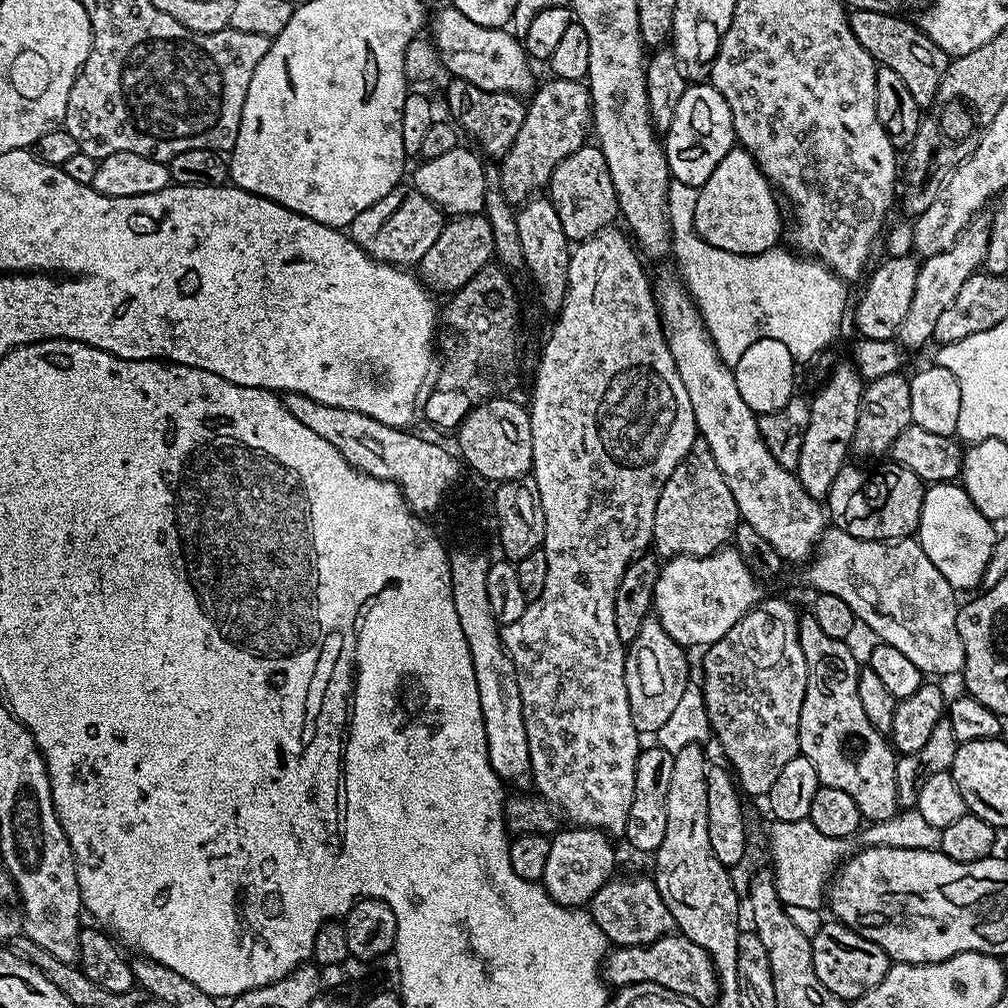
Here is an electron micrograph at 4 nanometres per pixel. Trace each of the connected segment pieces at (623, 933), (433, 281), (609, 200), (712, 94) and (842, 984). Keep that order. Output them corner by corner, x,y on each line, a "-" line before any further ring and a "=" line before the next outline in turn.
624,876
613,878
594,894
590,911
594,922
606,934
613,945
621,948
649,944
663,936
671,936
677,931
674,916
666,910
666,902
662,902
662,894
658,894
655,879
644,876
=
465,214
449,219
434,246
426,250
418,265
419,275
429,289
451,294
466,286
482,266
493,263
492,251
496,248
496,232
484,214
=
585,146
574,150
570,158
562,158
552,172
546,192
554,210
558,210
558,219
569,241
588,240
591,236
597,236
602,229
611,228
617,223
620,203
614,190
614,178
610,178
606,158
598,146
=
696,82
688,87
678,98
678,107
674,110
674,122
670,122
670,130
663,137
664,157
668,159
668,170
671,179
686,182
686,186
699,190
704,183
714,174
714,166
726,158
726,154
734,147
734,133
732,131
732,115
730,106
726,106
726,98
718,94
711,83
=
824,922
818,932
810,937
814,974
818,974
818,982
822,982
826,990
830,990
838,998
855,1002
862,994
874,990
874,986
882,982
882,978
886,978
890,957
884,953
882,946
862,938
862,934
839,922
831,923

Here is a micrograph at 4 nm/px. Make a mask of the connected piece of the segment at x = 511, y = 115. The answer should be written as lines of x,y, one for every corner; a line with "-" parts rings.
453,79
451,83
448,88
450,114
448,116
454,121
456,128
465,137
468,135
473,140
471,143
485,157
504,157
510,150
510,146
514,146
514,138
518,138
518,130
522,130
525,101
515,96
513,92
487,92
465,80

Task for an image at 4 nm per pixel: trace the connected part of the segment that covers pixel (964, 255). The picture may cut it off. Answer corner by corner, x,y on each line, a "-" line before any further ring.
981,214
973,216
967,226
958,234
958,238
946,250
925,259
917,267
914,278
914,298
910,298
910,310
906,310
906,318
902,318
902,326
898,333
898,343
904,350
920,348
929,343
934,334
934,326
938,317
958,298
966,278
981,271
984,258
988,253
991,219

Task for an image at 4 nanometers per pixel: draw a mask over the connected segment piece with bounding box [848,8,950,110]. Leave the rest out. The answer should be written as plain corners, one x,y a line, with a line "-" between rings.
858,8
849,15
848,25
858,42
862,42
862,50
866,50
879,67
894,70
894,74
901,76
910,94
914,94
914,102
918,102
921,110
928,109
938,94
938,86
942,86
942,74
946,74
950,57
930,42
919,23
912,21
911,24
900,14

